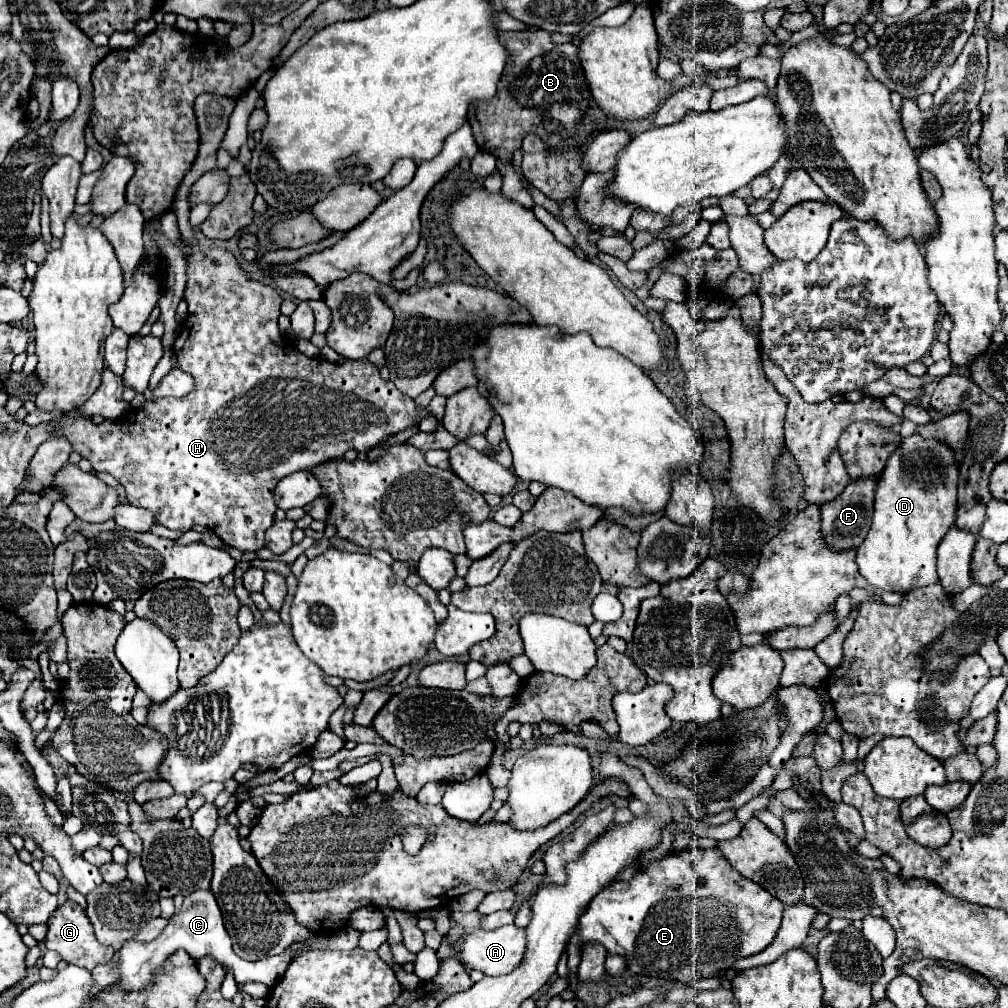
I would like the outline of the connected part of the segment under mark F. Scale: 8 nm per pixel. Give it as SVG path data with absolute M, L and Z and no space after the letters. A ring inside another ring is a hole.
M878 477L856 479L842 491L842 495L838 495L832 501L826 501L826 503L818 505L820 515L822 515L824 539L834 551L844 551L844 549L850 549L850 547L858 547L866 539L866 533L870 531L870 525L872 525L876 483L878 483Z

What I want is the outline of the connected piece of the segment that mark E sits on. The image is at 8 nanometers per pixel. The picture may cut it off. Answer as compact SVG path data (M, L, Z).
M688 849L650 863L630 881L616 881L600 891L580 917L580 941L582 945L598 943L608 953L624 957L636 975L692 983L716 977L732 969L736 959L766 949L780 929L784 909L786 905L780 899L744 879L718 849Z

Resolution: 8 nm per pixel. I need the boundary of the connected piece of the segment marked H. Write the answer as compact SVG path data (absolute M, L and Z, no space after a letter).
M208 247L208 249L200 249L192 255L188 255L184 301L188 303L188 317L180 325L178 337L174 341L174 353L178 355L178 367L182 371L188 371L196 379L196 391L192 391L192 395L186 395L180 399L178 397L162 397L162 399L156 399L154 403L146 403L144 407L140 407L140 409L136 409L136 411L132 411L116 421L104 421L102 425L94 425L86 417L64 417L64 419L52 421L52 423L62 427L56 435L68 437L74 451L78 451L82 457L86 457L96 471L106 471L122 483L122 487L128 493L130 505L148 509L154 515L156 523L160 523L172 531L184 533L184 531L190 531L194 525L202 525L202 527L208 527L210 531L214 531L228 545L238 547L240 551L258 551L264 547L264 531L274 523L274 513L278 509L276 499L274 499L274 489L286 475L302 471L302 469L312 469L320 463L344 457L344 453L350 449L356 449L358 453L368 453L372 447L380 445L388 437L400 433L402 429L418 427L418 423L424 417L434 415L426 407L418 407L414 399L410 399L408 395L398 391L392 381L384 381L378 373L378 367L372 365L368 359L356 359L356 361L346 361L344 365L336 365L336 363L330 363L322 357L310 359L304 353L300 353L298 349L290 349L289 342L285 340L278 326L280 303L282 303L280 293L270 285L264 285L260 281L250 279L250 275L238 265L236 257L224 247Z

